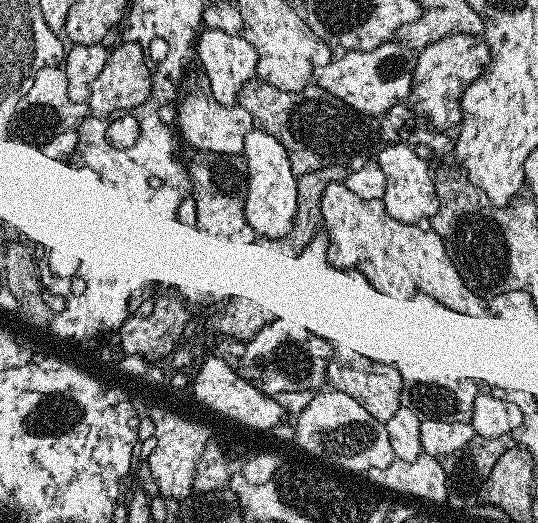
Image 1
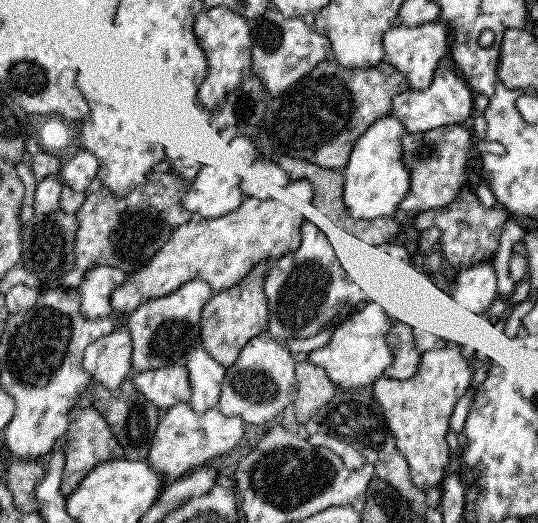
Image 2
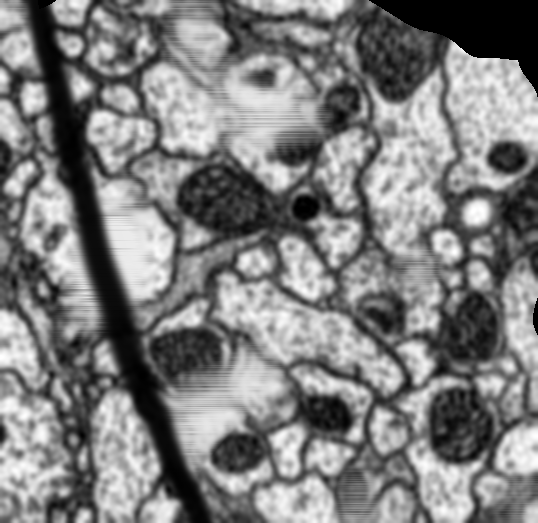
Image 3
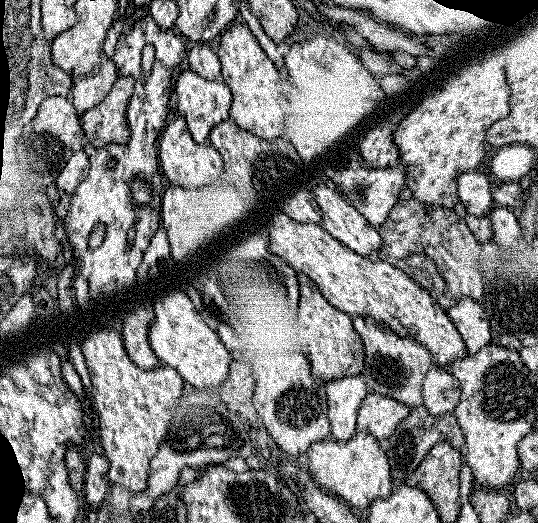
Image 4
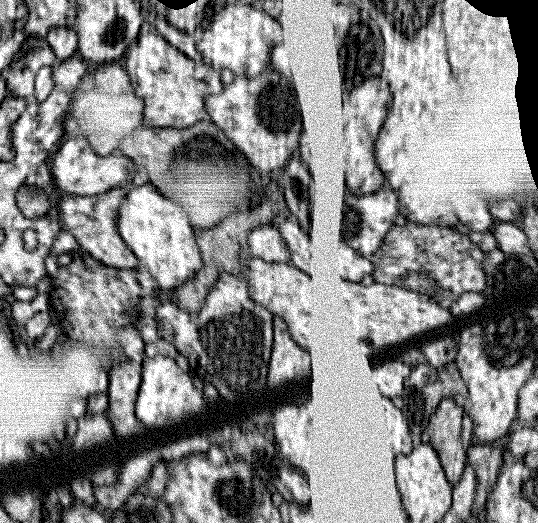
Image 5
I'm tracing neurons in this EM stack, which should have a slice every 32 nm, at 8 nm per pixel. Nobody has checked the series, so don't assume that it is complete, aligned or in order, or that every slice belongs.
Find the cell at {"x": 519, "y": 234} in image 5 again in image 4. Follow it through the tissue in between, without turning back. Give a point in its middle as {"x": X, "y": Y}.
{"x": 508, "y": 232}

